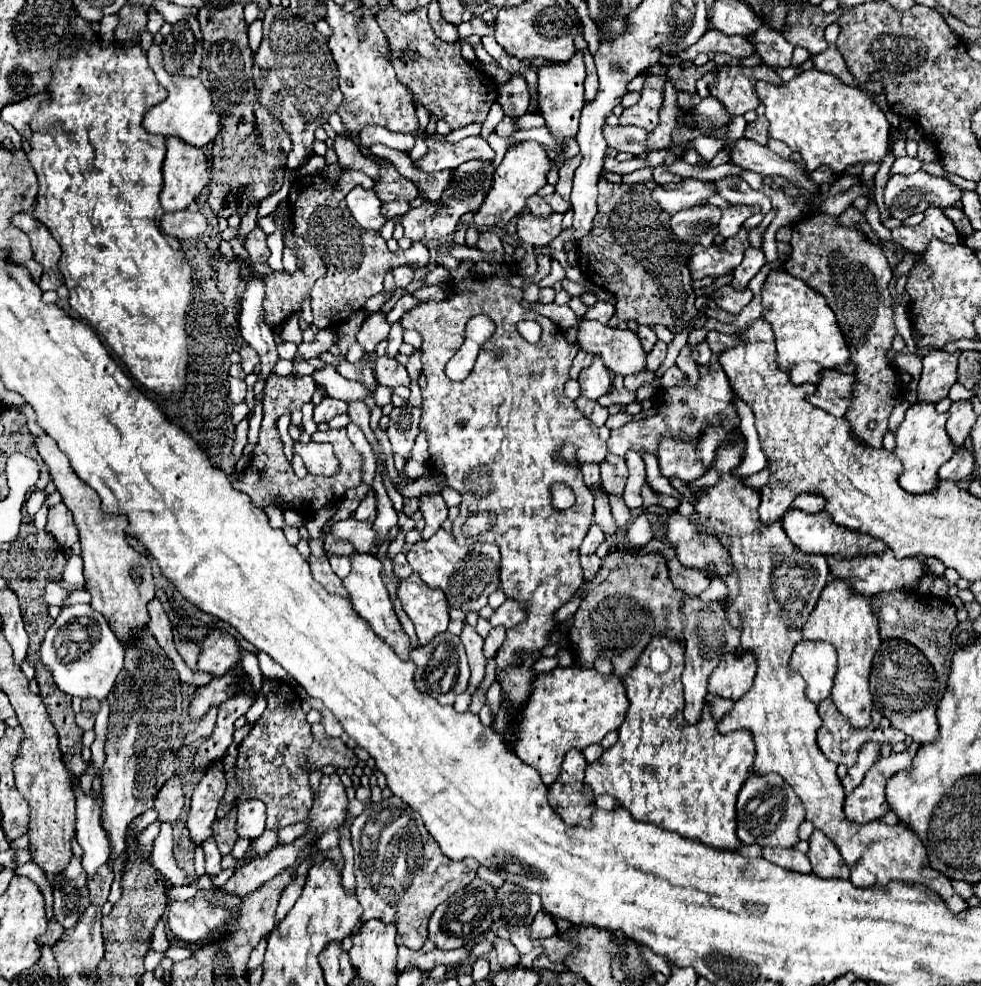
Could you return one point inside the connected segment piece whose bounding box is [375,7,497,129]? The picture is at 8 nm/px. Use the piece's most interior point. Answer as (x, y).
(435, 72)

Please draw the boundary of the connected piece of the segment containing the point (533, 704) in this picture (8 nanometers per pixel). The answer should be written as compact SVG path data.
M557 667L549 673L539 673L533 683L533 693L521 717L513 737L513 749L519 759L533 765L543 783L549 787L561 773L563 757L569 749L583 749L601 739L609 731L617 731L625 719L629 701L625 687L615 673L601 675L593 667Z

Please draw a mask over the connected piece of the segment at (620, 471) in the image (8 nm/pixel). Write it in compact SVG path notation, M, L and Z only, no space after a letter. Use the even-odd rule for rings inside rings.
M607 455L605 461L599 463L601 469L601 481L603 481L603 489L609 495L623 495L625 483L627 483L627 465L625 459L617 457L617 455Z

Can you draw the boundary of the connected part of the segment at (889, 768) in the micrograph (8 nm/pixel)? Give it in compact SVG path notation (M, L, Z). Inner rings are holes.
M891 753L891 757L879 759L865 775L863 783L845 799L845 815L853 823L869 823L883 817L889 811L885 797L885 783L895 773L911 767L911 755Z

